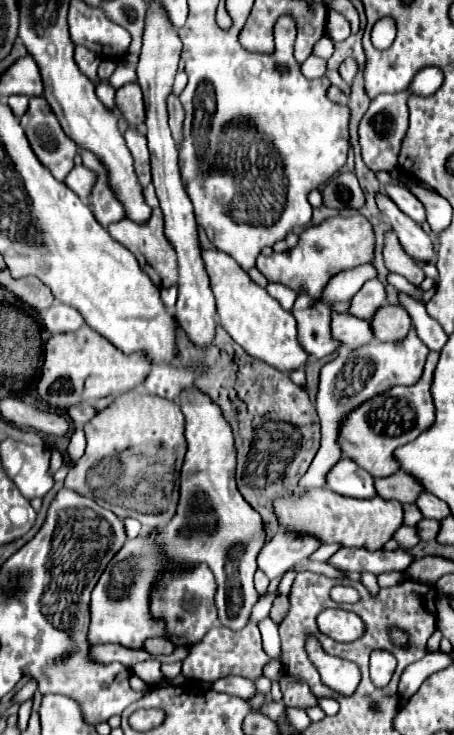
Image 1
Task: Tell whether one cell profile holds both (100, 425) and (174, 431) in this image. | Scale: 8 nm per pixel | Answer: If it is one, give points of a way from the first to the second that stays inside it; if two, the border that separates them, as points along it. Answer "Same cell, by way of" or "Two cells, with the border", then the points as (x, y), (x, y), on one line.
Same cell, by way of (105, 421)

